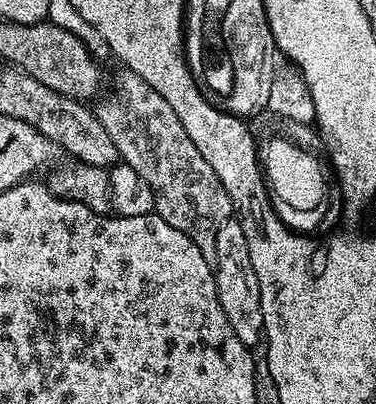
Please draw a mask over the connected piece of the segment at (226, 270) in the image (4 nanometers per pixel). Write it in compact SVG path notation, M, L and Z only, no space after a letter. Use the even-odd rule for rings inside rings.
M231 217L214 228L213 239L212 266L224 317L228 317L228 325L236 329L236 337L240 337L246 347L252 348L263 338L264 313L260 309L260 281L256 277L256 269L252 269L252 257L248 254L248 237L244 237L244 229L237 218Z

